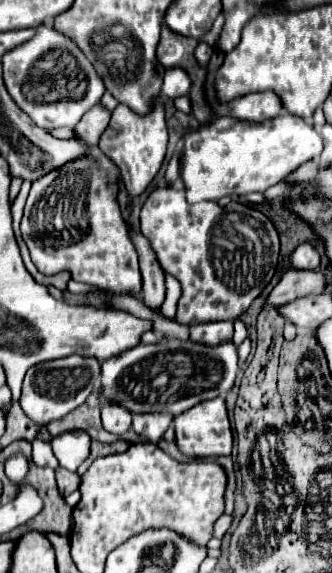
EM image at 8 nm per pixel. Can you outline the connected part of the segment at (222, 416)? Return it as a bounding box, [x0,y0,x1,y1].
[175,397,233,457]

